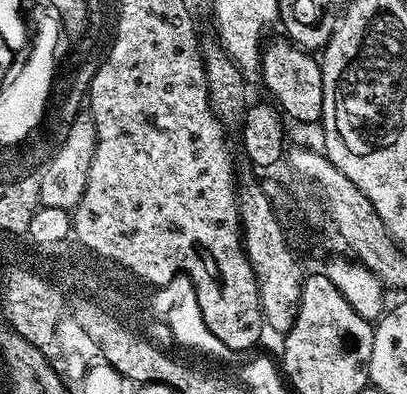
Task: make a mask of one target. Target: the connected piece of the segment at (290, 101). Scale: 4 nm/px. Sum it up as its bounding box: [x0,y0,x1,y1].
[260,38,324,125]

